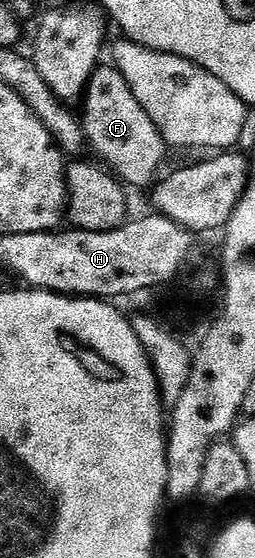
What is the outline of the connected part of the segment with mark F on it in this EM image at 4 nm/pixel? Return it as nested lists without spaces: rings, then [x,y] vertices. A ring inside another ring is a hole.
[[[98,66],[85,88],[84,104],[85,109],[79,112],[81,131],[88,147],[90,144],[101,155],[100,163],[112,172],[122,185],[130,189],[148,189],[158,179],[157,171],[165,160],[167,145],[155,122],[147,118],[147,110],[139,106],[139,98],[131,94],[127,78],[123,78],[123,74],[119,74],[115,67]]]

